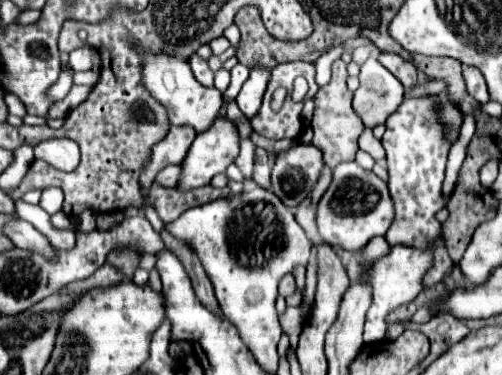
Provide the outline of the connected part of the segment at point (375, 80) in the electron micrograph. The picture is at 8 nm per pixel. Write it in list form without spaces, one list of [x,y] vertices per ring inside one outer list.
[[[369,58],[359,72],[359,88],[353,96],[353,108],[365,126],[383,124],[403,102],[403,84],[385,70],[375,58]]]

